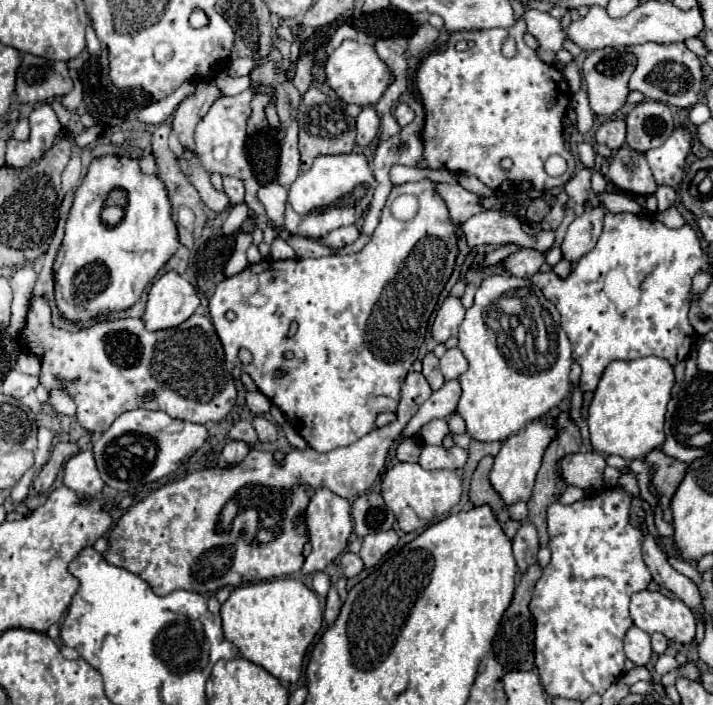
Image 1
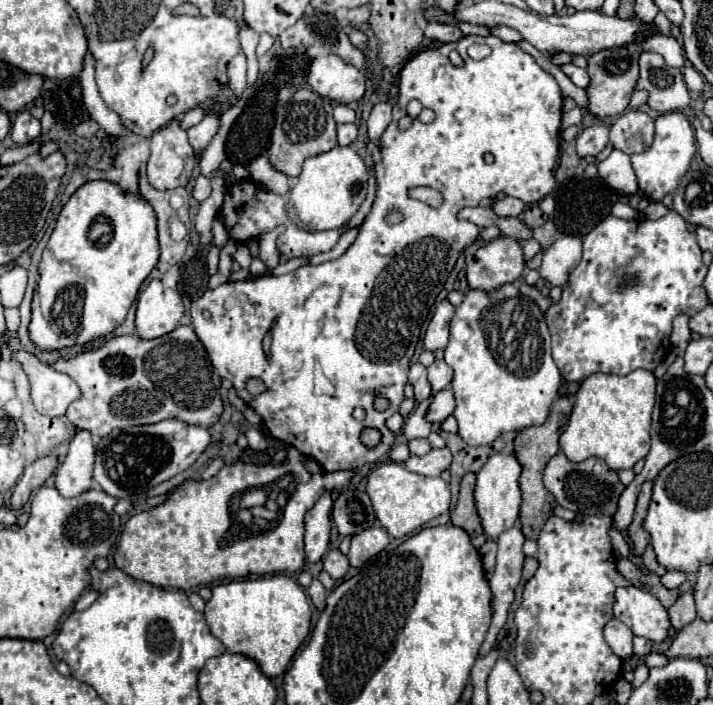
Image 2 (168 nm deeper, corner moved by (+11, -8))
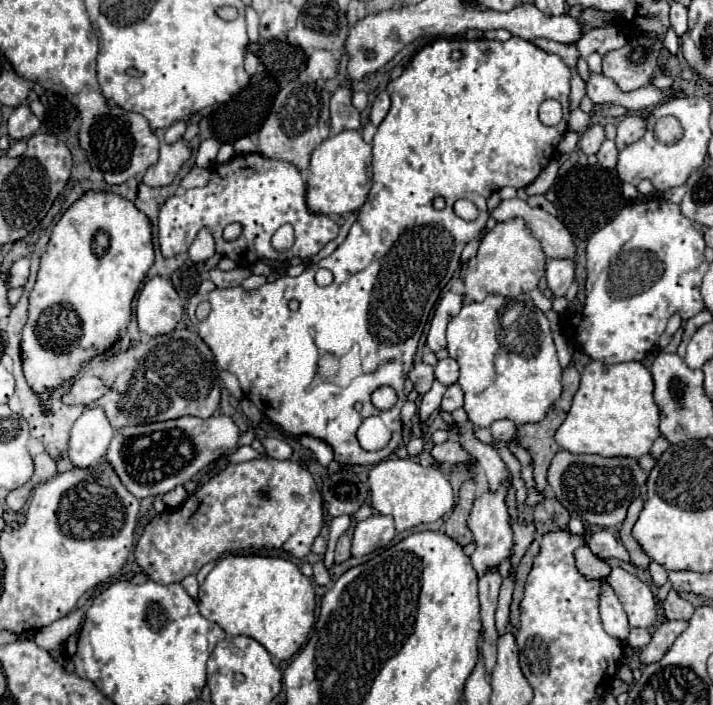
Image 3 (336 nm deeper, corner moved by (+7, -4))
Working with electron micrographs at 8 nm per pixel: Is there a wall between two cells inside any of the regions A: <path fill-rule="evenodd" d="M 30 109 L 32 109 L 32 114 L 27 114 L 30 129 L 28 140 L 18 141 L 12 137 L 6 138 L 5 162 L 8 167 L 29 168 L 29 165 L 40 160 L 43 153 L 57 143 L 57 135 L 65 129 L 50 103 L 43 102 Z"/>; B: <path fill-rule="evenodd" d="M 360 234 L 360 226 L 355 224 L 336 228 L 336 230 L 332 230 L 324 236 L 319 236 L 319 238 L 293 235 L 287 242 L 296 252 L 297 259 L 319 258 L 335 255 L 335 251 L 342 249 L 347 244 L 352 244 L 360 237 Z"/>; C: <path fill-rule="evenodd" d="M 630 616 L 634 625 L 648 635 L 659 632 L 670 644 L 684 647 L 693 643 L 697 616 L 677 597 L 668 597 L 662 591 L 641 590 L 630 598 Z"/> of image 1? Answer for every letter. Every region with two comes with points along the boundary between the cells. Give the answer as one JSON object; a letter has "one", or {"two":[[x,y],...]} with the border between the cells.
{"A":"one","B":{"two":[[311,238],[323,244],[335,250]]},"C":"one"}

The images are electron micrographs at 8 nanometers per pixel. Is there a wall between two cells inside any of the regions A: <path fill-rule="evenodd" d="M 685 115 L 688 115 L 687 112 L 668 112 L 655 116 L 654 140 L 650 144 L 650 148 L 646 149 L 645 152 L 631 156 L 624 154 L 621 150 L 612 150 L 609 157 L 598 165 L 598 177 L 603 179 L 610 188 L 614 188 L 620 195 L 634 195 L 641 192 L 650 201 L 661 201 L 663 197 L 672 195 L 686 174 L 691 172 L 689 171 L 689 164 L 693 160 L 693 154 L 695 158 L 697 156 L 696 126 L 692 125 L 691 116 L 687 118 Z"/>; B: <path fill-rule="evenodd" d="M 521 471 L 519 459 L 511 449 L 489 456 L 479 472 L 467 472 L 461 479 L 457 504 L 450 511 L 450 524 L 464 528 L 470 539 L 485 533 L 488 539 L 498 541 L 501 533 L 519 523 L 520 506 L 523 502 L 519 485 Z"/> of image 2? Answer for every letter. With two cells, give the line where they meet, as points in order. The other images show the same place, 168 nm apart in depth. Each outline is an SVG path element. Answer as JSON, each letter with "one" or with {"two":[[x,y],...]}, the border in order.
{"A":{"two":[[630,156],[629,162],[636,176],[637,186],[640,191]]},"B":{"two":[[476,473],[473,499],[484,532]]}}

